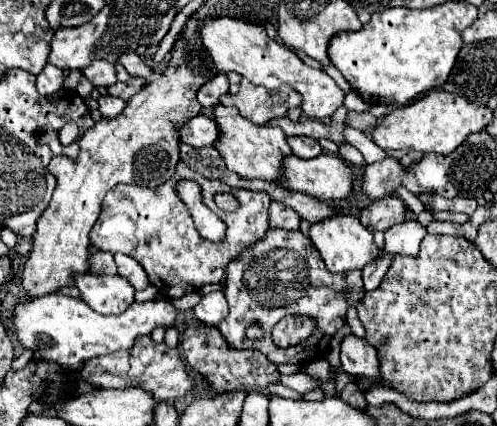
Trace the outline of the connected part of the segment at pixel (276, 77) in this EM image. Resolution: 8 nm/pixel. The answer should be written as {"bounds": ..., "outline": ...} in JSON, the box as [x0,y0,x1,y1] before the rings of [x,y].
{"bounds":[197,17,345,119],"outline":[[[205,17],[199,19],[197,37],[201,39],[203,51],[209,53],[215,67],[223,73],[235,71],[245,75],[253,85],[263,85],[269,89],[279,89],[281,85],[291,85],[303,97],[303,113],[315,119],[327,119],[335,113],[337,107],[343,105],[345,93],[337,87],[337,83],[321,69],[313,69],[305,65],[291,49],[273,41],[263,25],[243,21],[239,17]]]}

